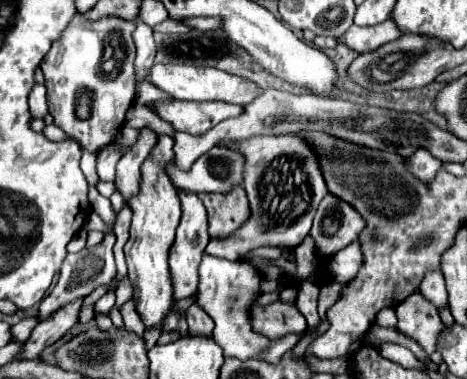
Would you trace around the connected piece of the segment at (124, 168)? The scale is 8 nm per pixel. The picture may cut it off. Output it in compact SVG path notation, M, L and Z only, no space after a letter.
M150 127L138 129L138 139L128 151L122 155L116 167L116 187L122 191L124 199L138 193L140 181L140 165L150 155L152 147L156 145L156 133Z

